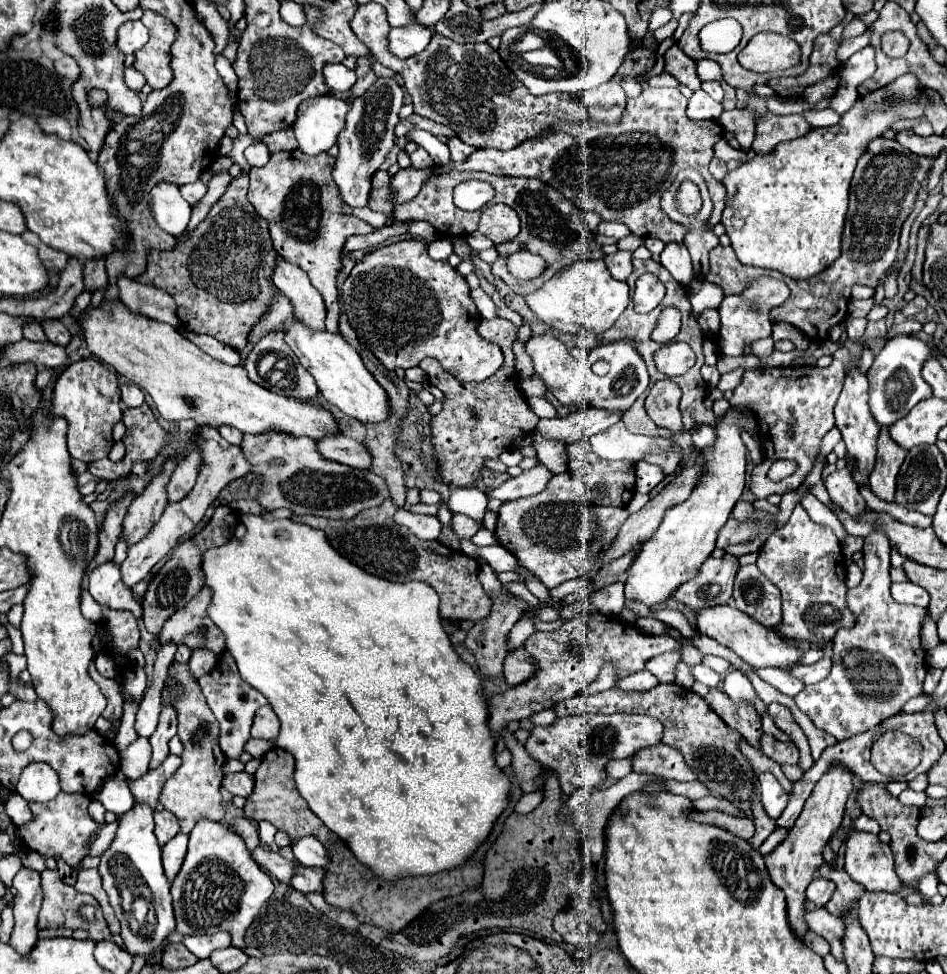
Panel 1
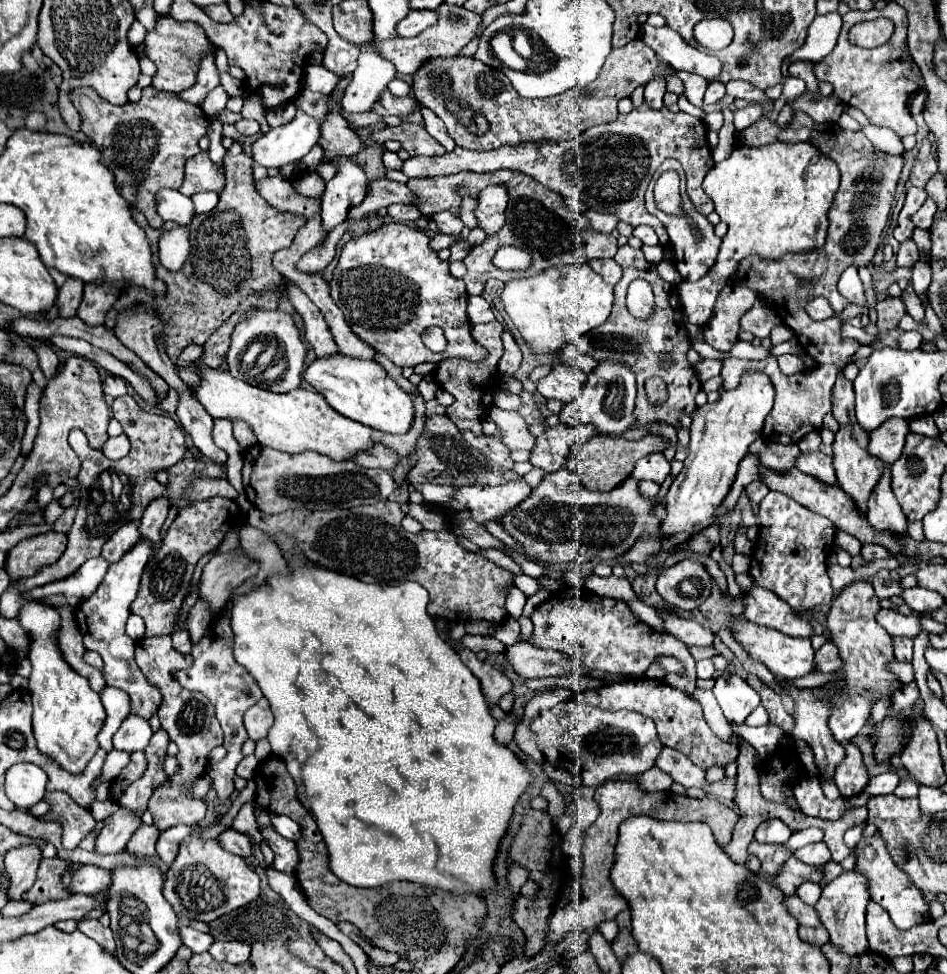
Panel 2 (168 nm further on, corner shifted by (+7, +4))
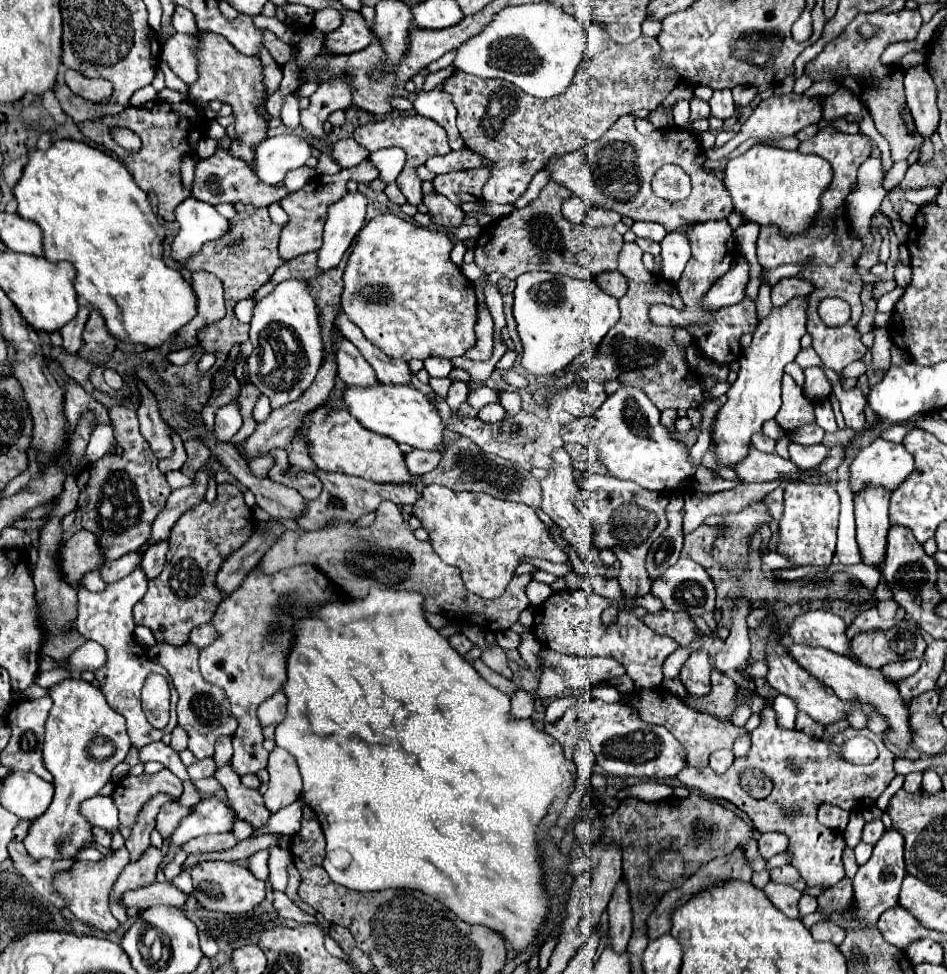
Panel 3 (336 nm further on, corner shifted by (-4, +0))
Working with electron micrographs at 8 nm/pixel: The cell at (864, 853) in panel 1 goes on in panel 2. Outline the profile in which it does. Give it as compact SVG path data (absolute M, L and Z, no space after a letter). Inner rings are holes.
M855 857L853 871L861 873L869 881L871 899L889 911L895 927L909 929L911 925L917 925L917 923L929 919L929 907L927 907L921 891L911 883L911 879L893 861L891 861L891 865L873 865L869 861L861 861L859 857Z

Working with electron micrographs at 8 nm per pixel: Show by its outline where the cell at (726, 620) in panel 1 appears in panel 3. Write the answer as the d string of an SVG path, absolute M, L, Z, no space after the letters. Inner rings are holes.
M790 645L788 647L790 655L806 669L810 671L816 679L820 679L824 685L832 687L834 693L842 701L860 701L866 705L872 705L878 715L882 715L888 721L888 733L886 739L896 745L900 751L906 751L912 745L912 727L910 727L910 711L908 703L900 697L900 691L894 681L886 679L880 669L870 669L860 665L858 661L852 661L850 657L832 653L828 649L816 649L816 647L806 647L806 645Z

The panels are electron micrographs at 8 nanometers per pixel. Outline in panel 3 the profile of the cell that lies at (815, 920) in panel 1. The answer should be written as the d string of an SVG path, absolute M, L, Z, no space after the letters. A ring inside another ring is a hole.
M768 883L764 887L766 897L788 917L798 917L798 899L802 893L790 885L780 885L780 883Z

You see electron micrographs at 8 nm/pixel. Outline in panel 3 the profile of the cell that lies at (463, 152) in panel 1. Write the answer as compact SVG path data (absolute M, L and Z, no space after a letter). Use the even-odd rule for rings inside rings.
M444 81L440 85L436 85L432 91L420 91L414 99L414 109L420 115L432 117L446 129L450 149L464 147L462 139L458 137L460 133L456 129L456 107L452 103L452 97L448 97L444 91Z

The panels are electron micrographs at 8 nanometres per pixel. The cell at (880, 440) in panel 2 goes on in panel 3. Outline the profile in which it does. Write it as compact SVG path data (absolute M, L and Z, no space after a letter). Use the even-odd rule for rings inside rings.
M876 437L868 449L860 449L860 453L856 453L850 465L850 489L854 495L866 487L884 487L894 493L912 469L914 459L904 445Z

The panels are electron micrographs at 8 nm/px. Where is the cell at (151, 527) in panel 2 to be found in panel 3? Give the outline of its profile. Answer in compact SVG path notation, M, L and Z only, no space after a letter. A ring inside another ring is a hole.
M160 541L156 545L152 545L144 557L142 557L142 569L144 569L144 575L154 579L162 573L162 567L164 567L164 561L166 561L166 553L168 553L168 541Z

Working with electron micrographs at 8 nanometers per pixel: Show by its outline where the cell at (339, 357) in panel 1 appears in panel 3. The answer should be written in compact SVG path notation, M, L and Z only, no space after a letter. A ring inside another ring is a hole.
M374 385L374 387L346 387L344 399L348 411L370 431L388 435L396 443L406 443L414 449L442 451L444 445L444 423L434 407L418 389L412 385Z

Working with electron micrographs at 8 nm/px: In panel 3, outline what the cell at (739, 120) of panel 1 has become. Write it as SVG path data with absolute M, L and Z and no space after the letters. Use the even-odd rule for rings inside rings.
M782 95L782 97L770 97L760 101L760 105L752 111L748 121L742 125L742 137L756 137L756 139L782 139L788 135L796 135L806 125L818 123L822 119L822 97L806 97L806 95Z

